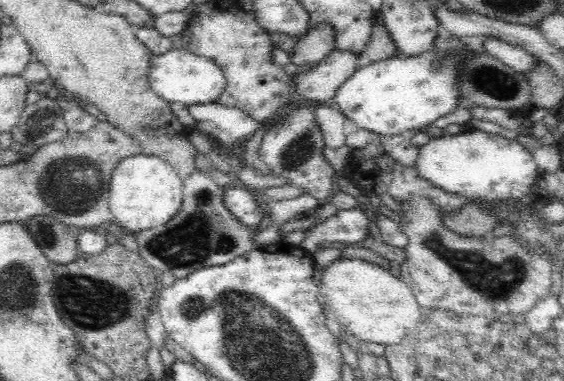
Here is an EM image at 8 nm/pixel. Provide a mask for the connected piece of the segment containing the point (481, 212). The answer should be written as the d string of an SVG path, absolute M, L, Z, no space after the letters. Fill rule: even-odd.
M465 205L461 211L441 215L443 227L461 237L481 238L489 235L499 222L484 205Z

